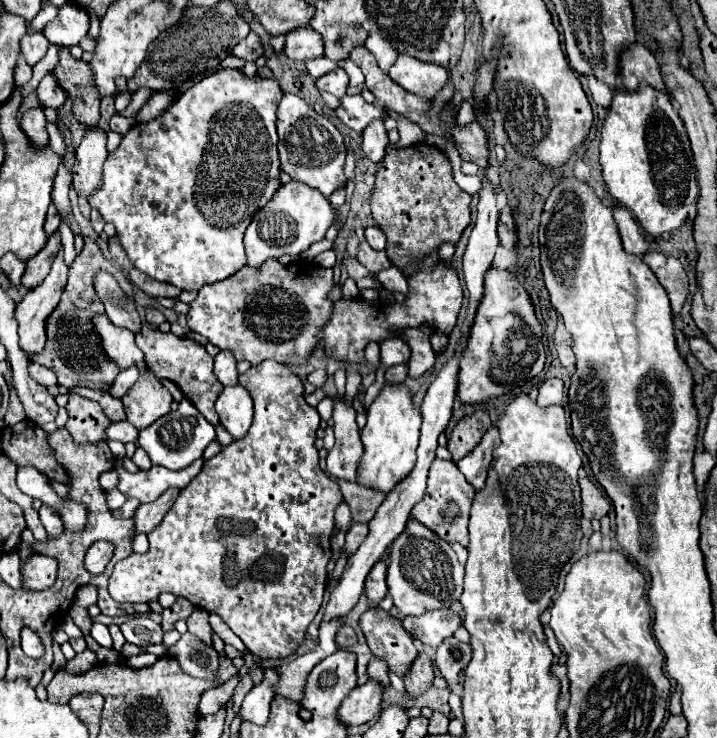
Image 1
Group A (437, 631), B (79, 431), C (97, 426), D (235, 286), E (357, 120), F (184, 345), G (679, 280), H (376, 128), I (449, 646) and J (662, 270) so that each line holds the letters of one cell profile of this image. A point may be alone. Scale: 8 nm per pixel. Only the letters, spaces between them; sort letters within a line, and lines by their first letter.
A
B C
D
E
F
G J
H
I

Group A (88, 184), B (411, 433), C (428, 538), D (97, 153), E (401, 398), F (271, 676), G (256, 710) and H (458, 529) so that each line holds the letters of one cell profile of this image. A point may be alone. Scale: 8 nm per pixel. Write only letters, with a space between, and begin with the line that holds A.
A D
B E
C
F G
H

